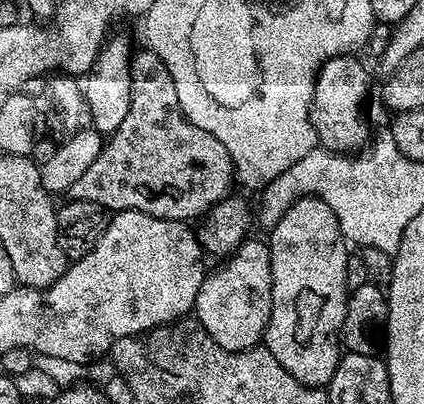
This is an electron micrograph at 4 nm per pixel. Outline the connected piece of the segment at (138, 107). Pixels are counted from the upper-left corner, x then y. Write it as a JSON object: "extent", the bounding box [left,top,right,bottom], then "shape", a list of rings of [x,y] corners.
{"extent":[68,48,235,222],"shape":[[[142,48],[138,54],[136,51],[131,57],[131,108],[127,108],[123,124],[108,135],[98,159],[68,190],[68,197],[78,202],[98,202],[109,212],[138,210],[156,218],[183,222],[200,219],[216,202],[230,197],[232,186],[235,186],[235,171],[227,148],[211,132],[203,132],[203,128],[185,119],[179,108],[175,80],[171,80],[167,64],[159,60],[156,52],[148,48]]]}

